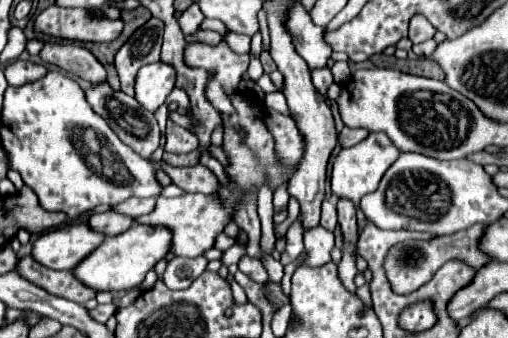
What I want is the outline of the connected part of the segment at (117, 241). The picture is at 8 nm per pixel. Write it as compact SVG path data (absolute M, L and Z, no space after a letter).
M133 224L127 232L113 238L105 238L103 244L95 248L91 256L87 256L87 260L81 260L73 268L73 276L77 276L81 284L85 284L95 292L131 290L131 288L137 288L145 278L145 274L167 254L169 244L171 244L171 232L167 232L167 228Z

